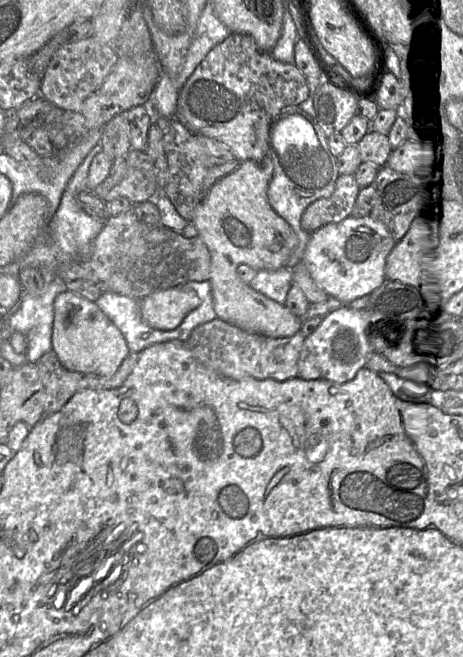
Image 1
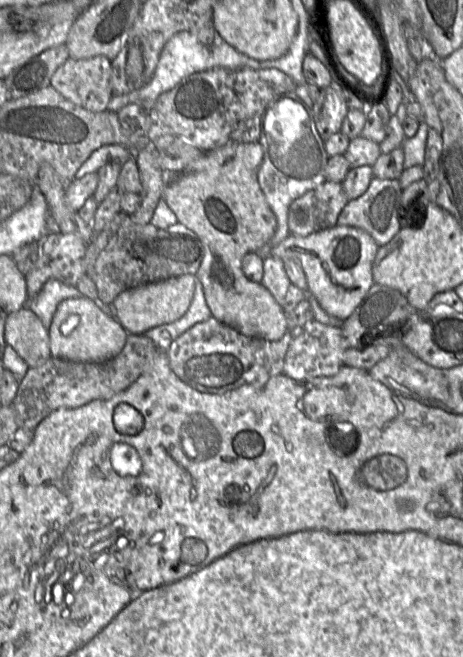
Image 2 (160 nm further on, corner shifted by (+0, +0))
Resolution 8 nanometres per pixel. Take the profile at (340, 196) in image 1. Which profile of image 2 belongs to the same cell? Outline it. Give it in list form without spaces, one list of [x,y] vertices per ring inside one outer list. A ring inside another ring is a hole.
[[[326,180],[290,204],[288,211],[290,234],[307,236],[338,225],[338,216],[347,203],[348,198],[342,184]]]

